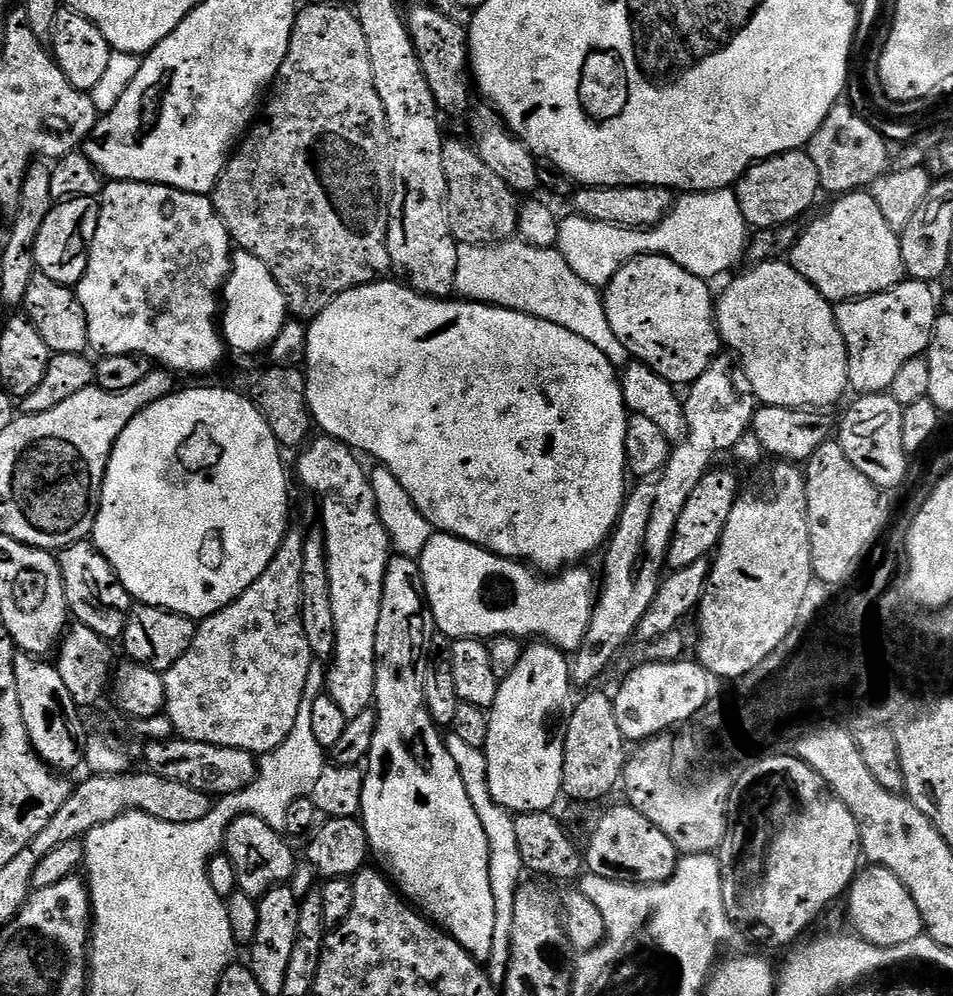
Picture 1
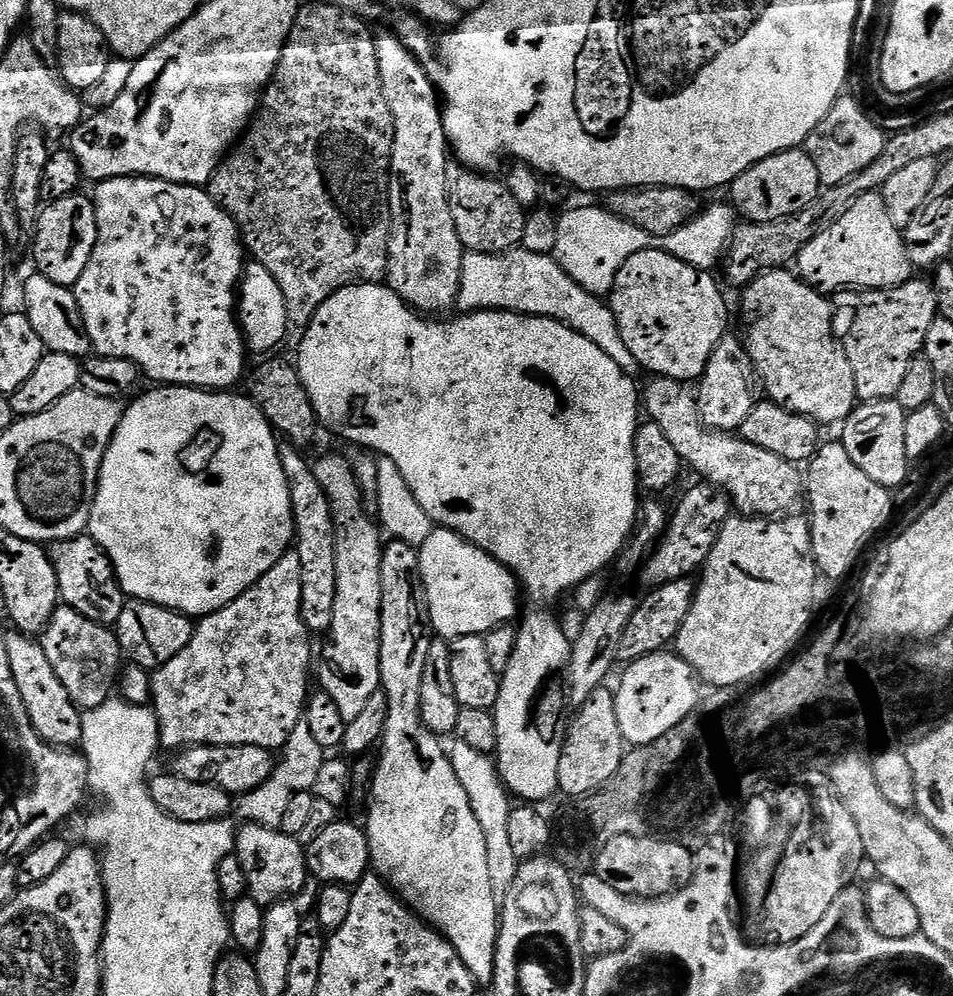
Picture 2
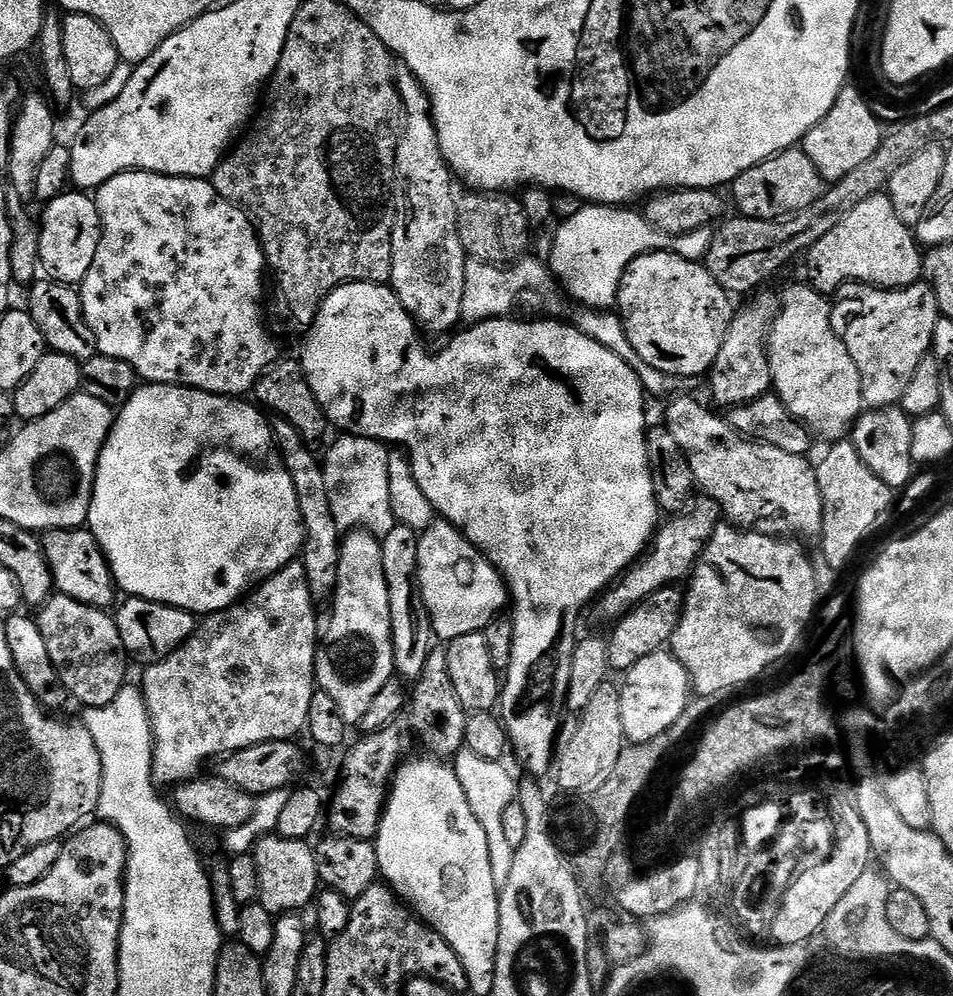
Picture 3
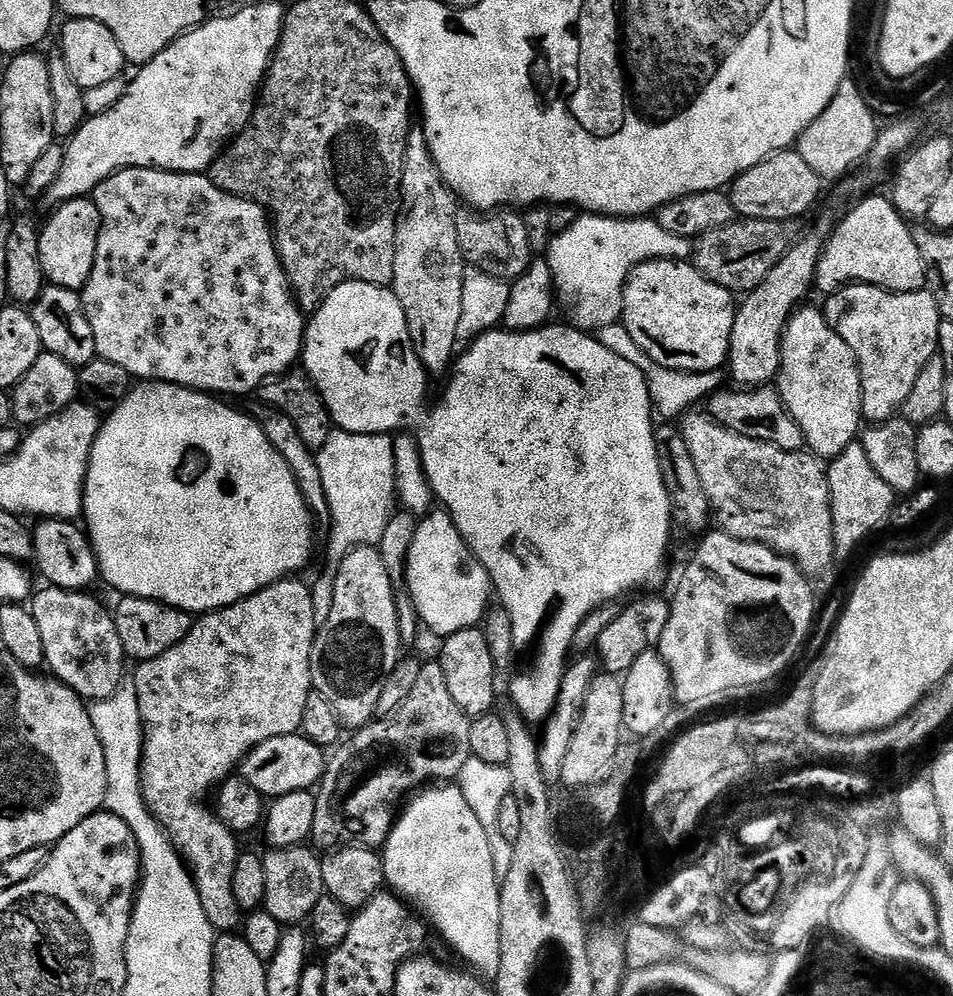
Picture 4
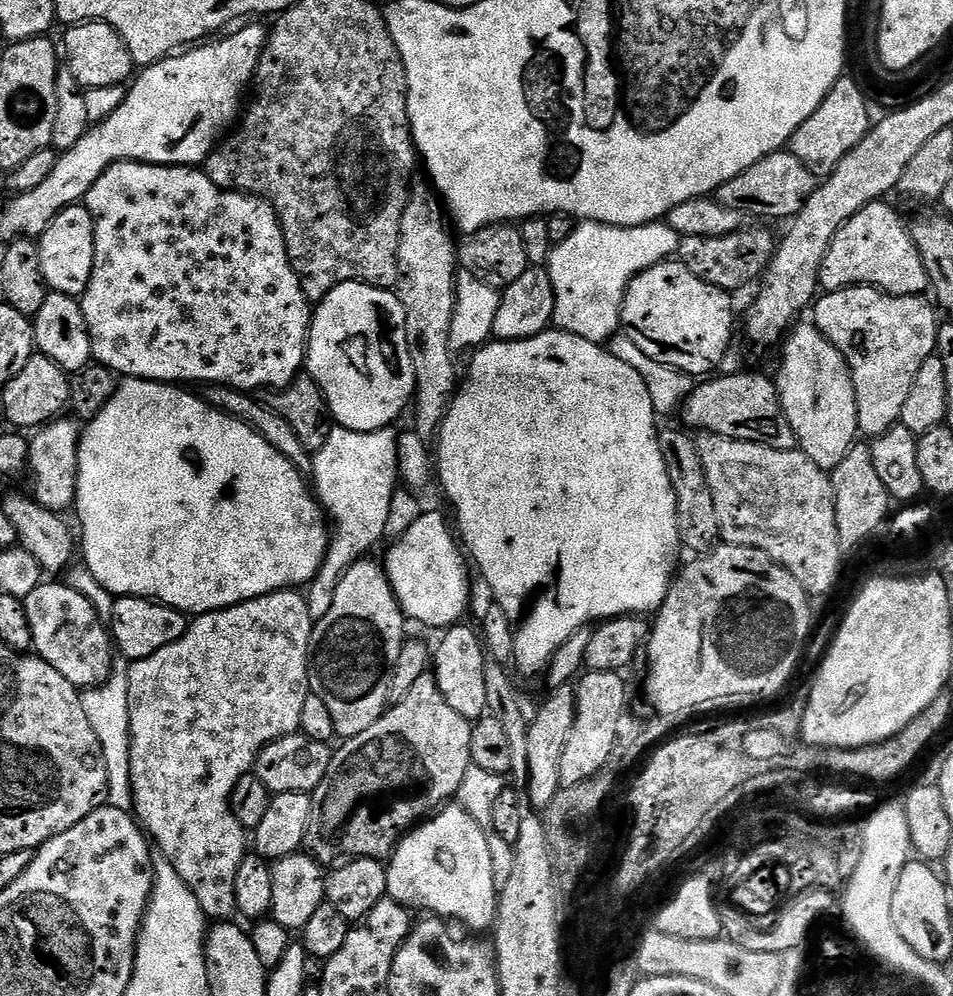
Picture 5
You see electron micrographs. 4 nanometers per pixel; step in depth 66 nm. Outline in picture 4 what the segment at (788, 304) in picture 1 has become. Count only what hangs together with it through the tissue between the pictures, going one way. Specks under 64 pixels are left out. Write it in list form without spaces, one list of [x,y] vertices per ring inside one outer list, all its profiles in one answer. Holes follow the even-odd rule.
[[[801,307],[792,313],[784,328],[784,337],[780,343],[780,374],[778,391],[784,408],[798,422],[804,435],[807,451],[817,458],[832,461],[846,446],[850,446],[862,432],[862,382],[860,367],[856,364],[856,356],[842,342],[835,327],[828,323],[827,315],[816,308]]]

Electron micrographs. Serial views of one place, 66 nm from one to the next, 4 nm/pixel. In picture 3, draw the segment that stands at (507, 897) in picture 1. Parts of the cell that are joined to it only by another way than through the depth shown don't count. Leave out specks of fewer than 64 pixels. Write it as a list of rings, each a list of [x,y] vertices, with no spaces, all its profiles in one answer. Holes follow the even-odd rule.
[[[461,749],[452,762],[452,769],[462,782],[462,790],[466,790],[466,802],[470,802],[470,810],[474,810],[474,818],[482,822],[482,830],[486,830],[486,846],[490,846],[490,866],[497,885],[503,886],[508,881],[510,866],[514,862],[514,850],[509,840],[504,837],[502,814],[506,814],[506,806],[517,803],[518,780],[512,777],[499,761],[478,757],[473,751]]]

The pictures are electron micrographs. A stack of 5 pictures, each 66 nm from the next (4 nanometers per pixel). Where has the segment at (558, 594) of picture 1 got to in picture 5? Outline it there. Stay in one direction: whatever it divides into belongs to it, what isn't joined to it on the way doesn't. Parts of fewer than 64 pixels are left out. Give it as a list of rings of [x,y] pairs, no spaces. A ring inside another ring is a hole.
[[[425,511],[382,559],[384,573],[405,617],[439,630],[459,625],[470,608],[470,579],[460,561],[461,549],[450,524],[449,528],[442,513]]]

